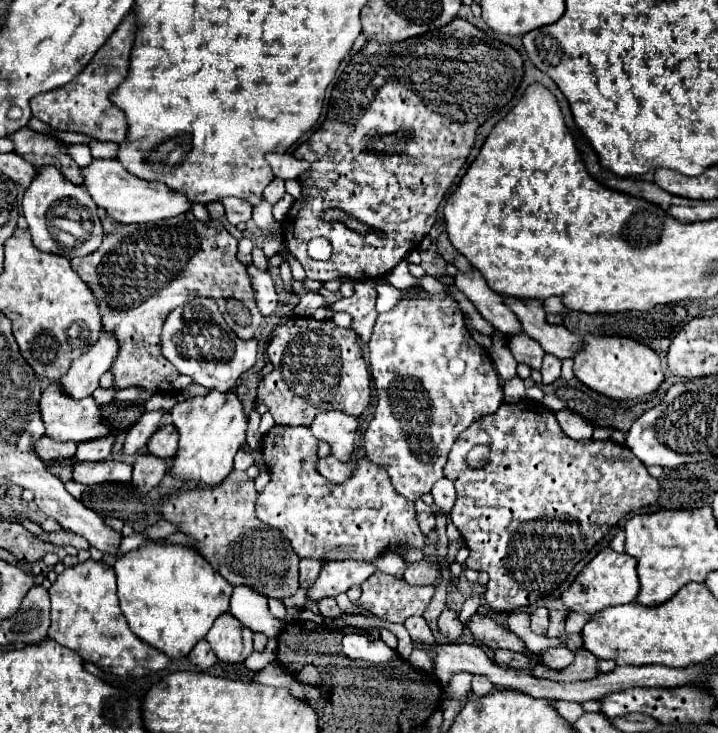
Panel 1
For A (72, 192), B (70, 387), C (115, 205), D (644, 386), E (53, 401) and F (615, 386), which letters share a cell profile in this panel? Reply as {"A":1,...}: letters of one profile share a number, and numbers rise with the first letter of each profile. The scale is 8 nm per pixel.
{"A":1,"B":2,"C":3,"D":4,"E":5,"F":4}

